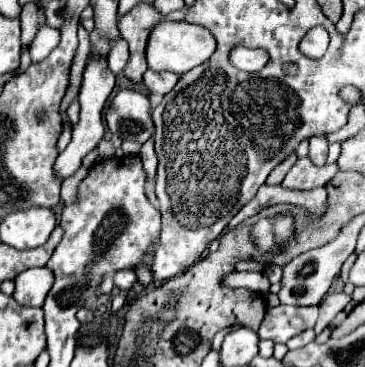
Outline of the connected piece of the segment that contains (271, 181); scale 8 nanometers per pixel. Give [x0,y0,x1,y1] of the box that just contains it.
[266,153,296,185]

